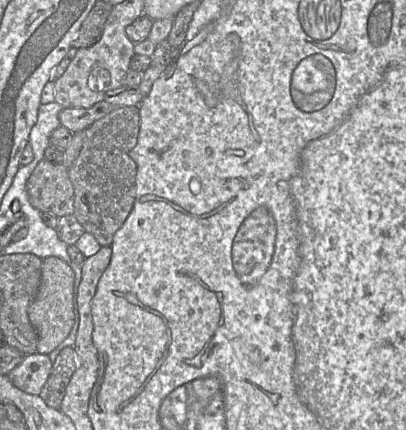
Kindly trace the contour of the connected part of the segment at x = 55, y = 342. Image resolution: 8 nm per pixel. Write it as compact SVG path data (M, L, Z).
M56 256L42 259L40 287L28 308L30 323L38 335L37 352L40 354L51 353L69 336L73 328L78 309L74 282L75 273L64 260Z

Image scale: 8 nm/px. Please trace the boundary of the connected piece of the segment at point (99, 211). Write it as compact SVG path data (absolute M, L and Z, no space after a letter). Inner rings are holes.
M139 106L116 107L85 130L80 153L69 168L74 187L73 215L101 247L112 245L114 235L126 221L135 202L137 165L130 152L138 142L139 131Z

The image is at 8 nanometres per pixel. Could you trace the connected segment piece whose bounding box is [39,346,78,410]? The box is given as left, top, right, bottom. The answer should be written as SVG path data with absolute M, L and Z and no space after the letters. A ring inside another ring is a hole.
M63 348L53 362L51 373L39 394L49 407L60 409L66 387L77 367L78 356L74 348Z

